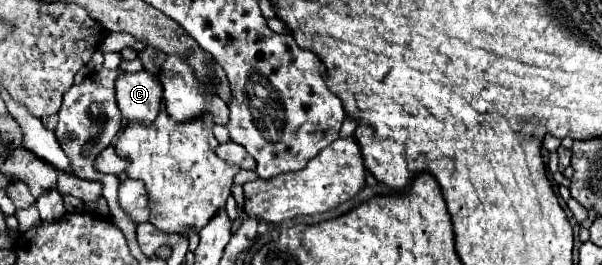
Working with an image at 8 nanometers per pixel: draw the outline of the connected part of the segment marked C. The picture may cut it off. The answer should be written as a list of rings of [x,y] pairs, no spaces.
[[[120,73],[116,79],[116,101],[122,111],[122,117],[130,121],[144,121],[150,123],[150,119],[156,117],[160,109],[162,99],[162,87],[160,81],[148,73]]]

